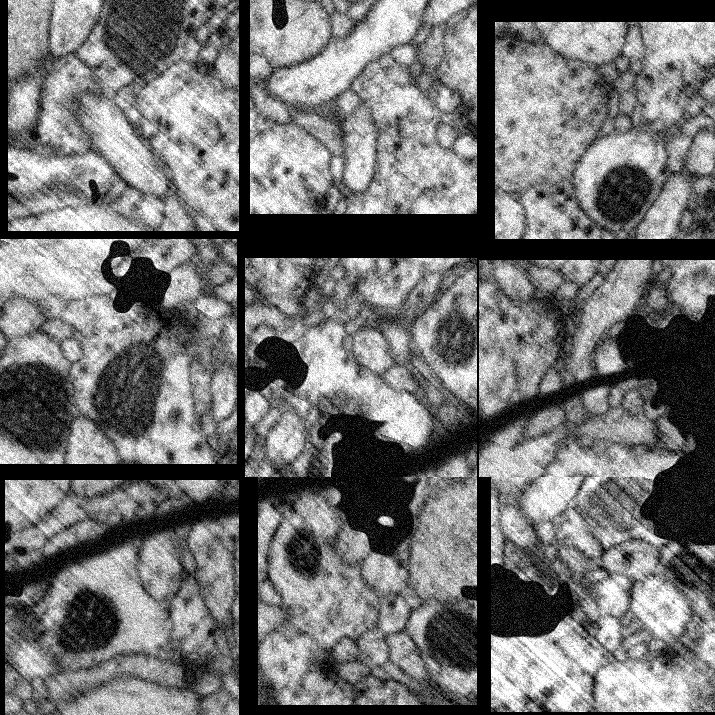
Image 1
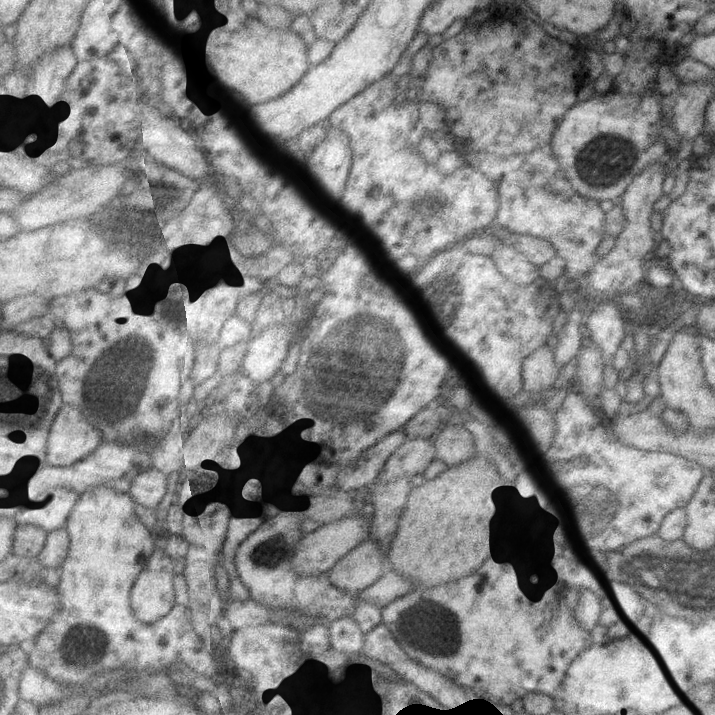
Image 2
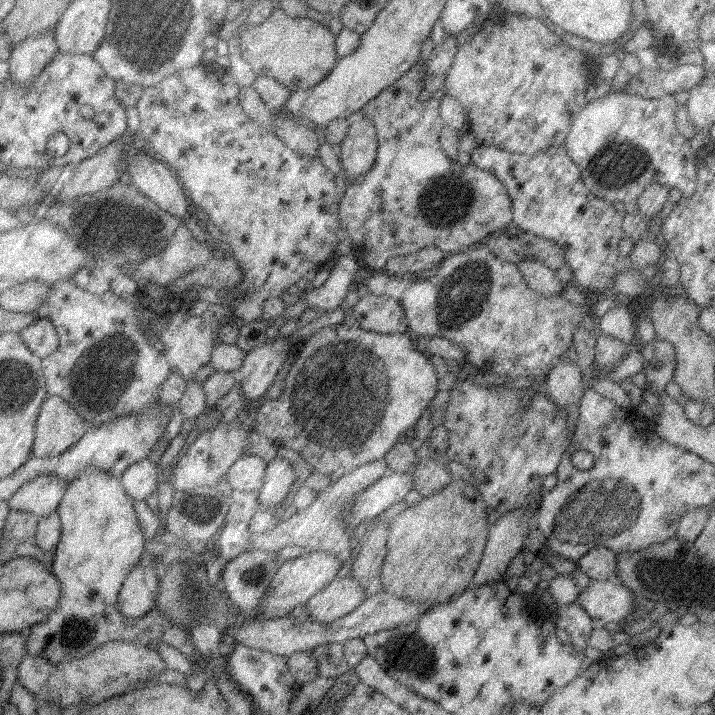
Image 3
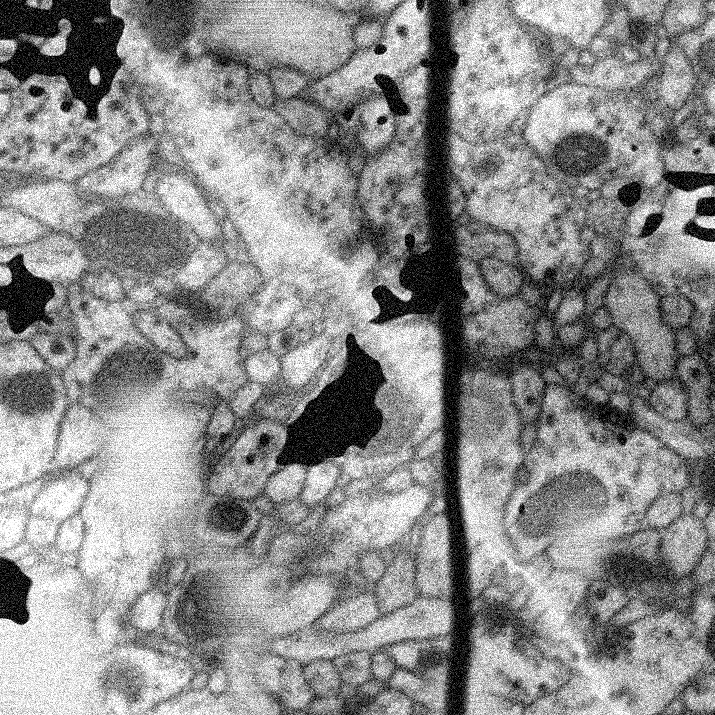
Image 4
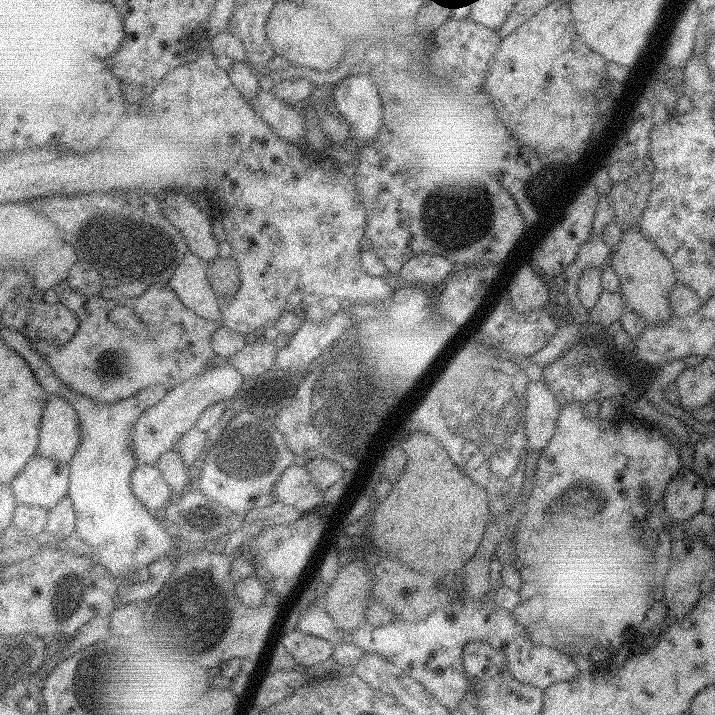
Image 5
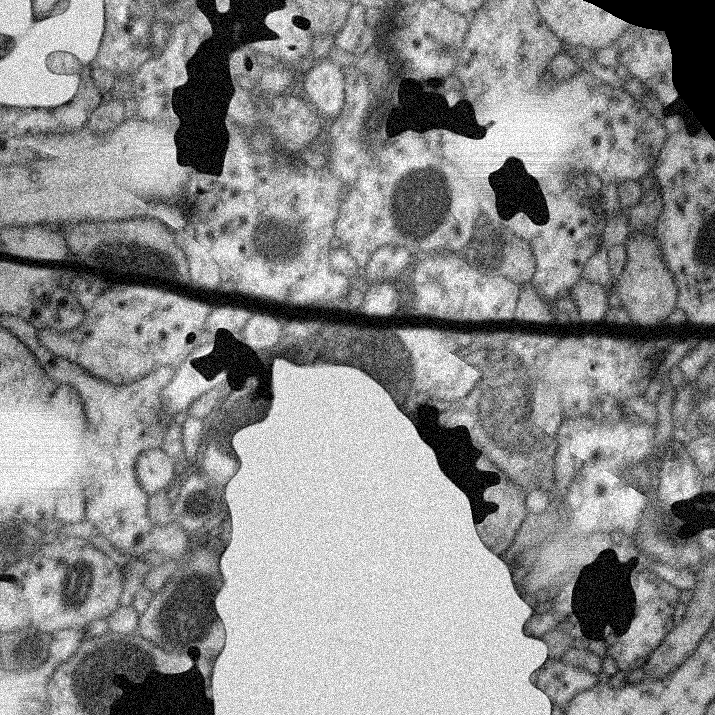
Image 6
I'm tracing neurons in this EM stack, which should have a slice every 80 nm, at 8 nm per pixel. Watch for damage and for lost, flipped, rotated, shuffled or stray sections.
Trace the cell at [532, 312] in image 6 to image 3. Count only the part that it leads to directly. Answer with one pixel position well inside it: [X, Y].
[542, 280]

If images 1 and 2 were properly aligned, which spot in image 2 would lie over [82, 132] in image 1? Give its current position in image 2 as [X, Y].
[109, 138]

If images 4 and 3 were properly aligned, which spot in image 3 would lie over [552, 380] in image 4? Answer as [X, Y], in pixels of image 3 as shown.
[590, 388]

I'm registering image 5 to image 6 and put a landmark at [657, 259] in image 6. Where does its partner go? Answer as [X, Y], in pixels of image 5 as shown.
[650, 233]

